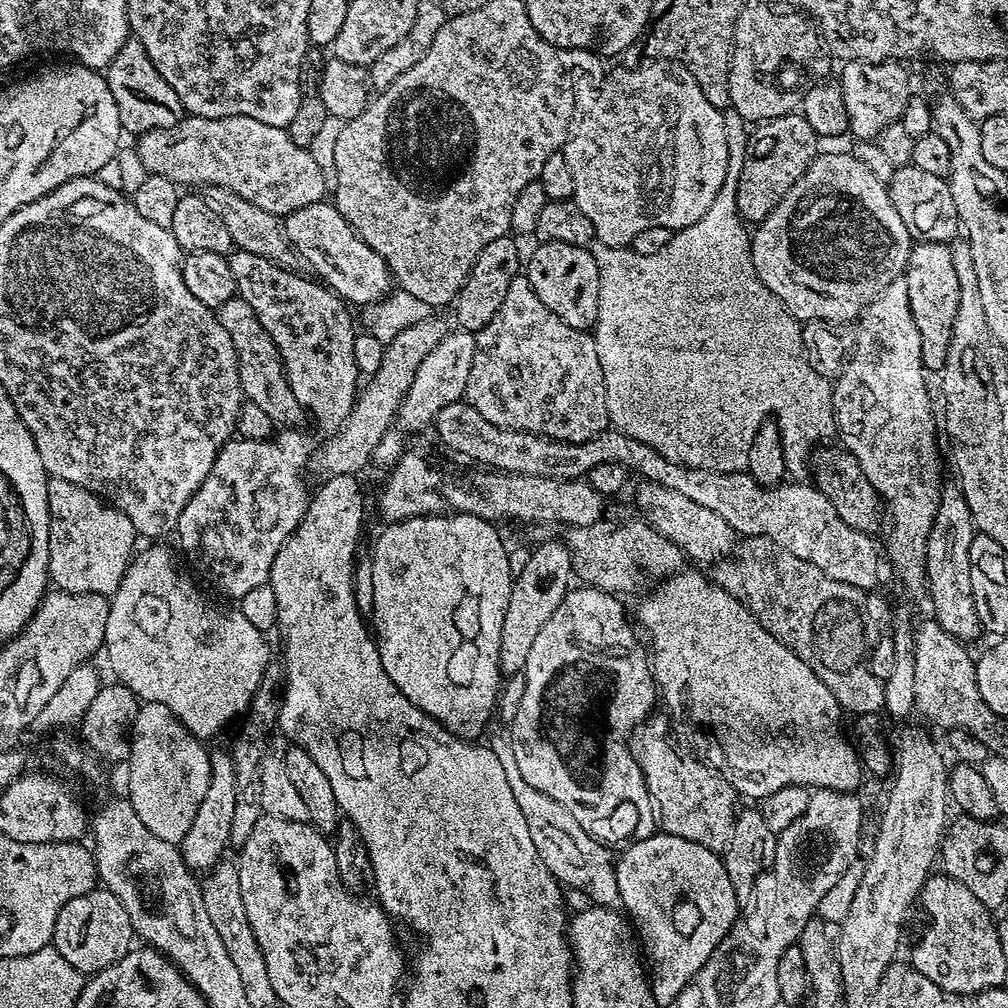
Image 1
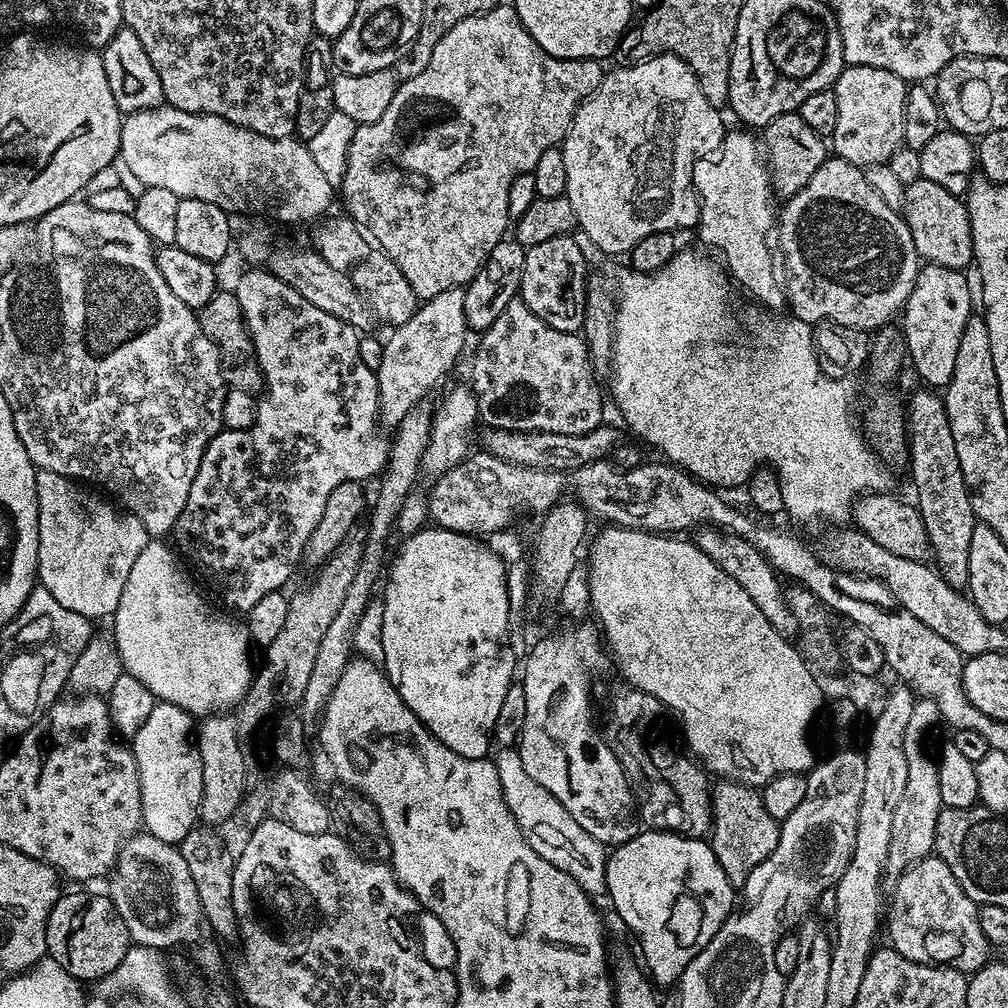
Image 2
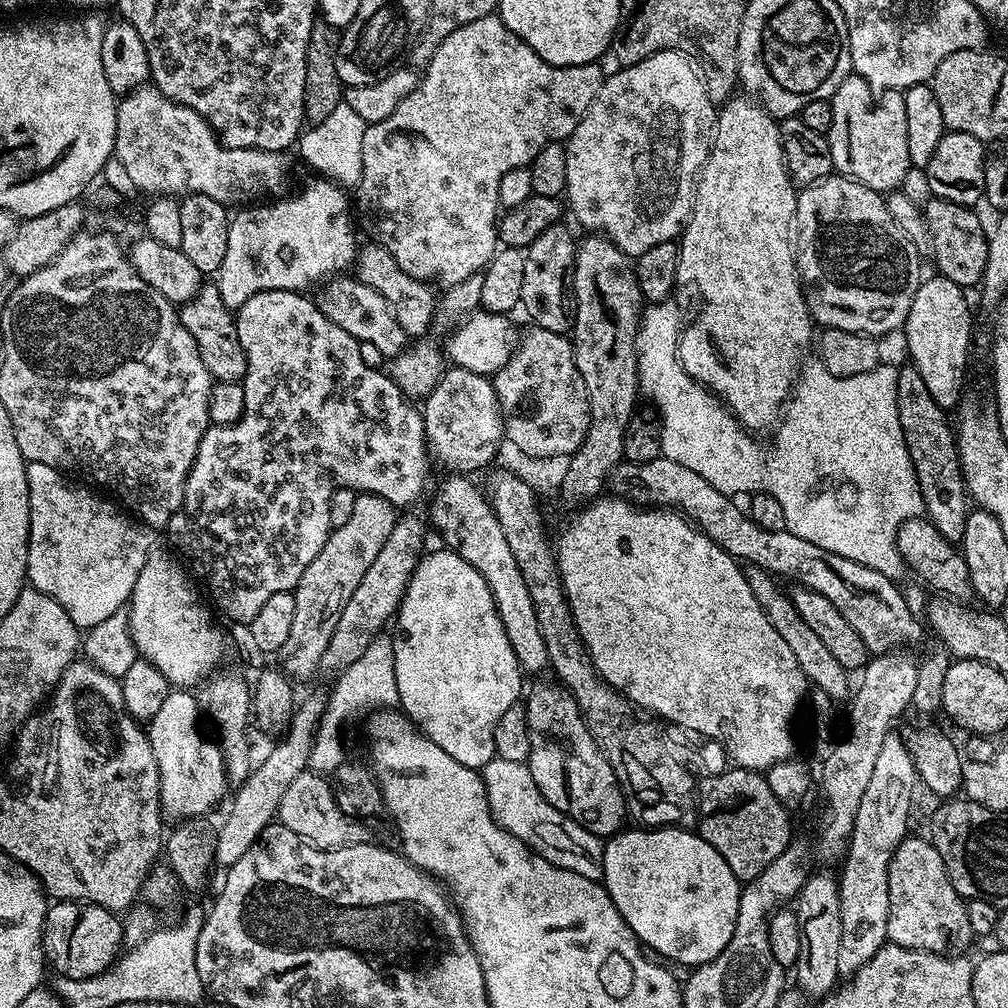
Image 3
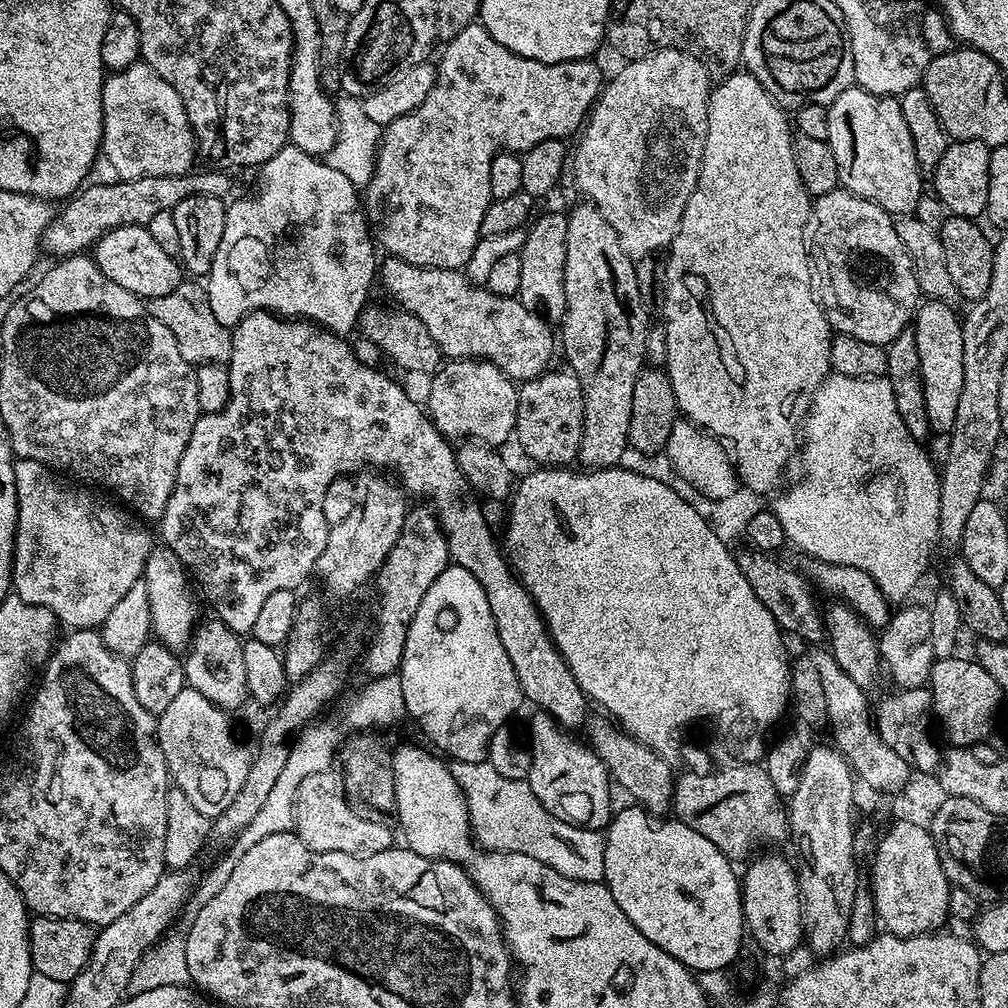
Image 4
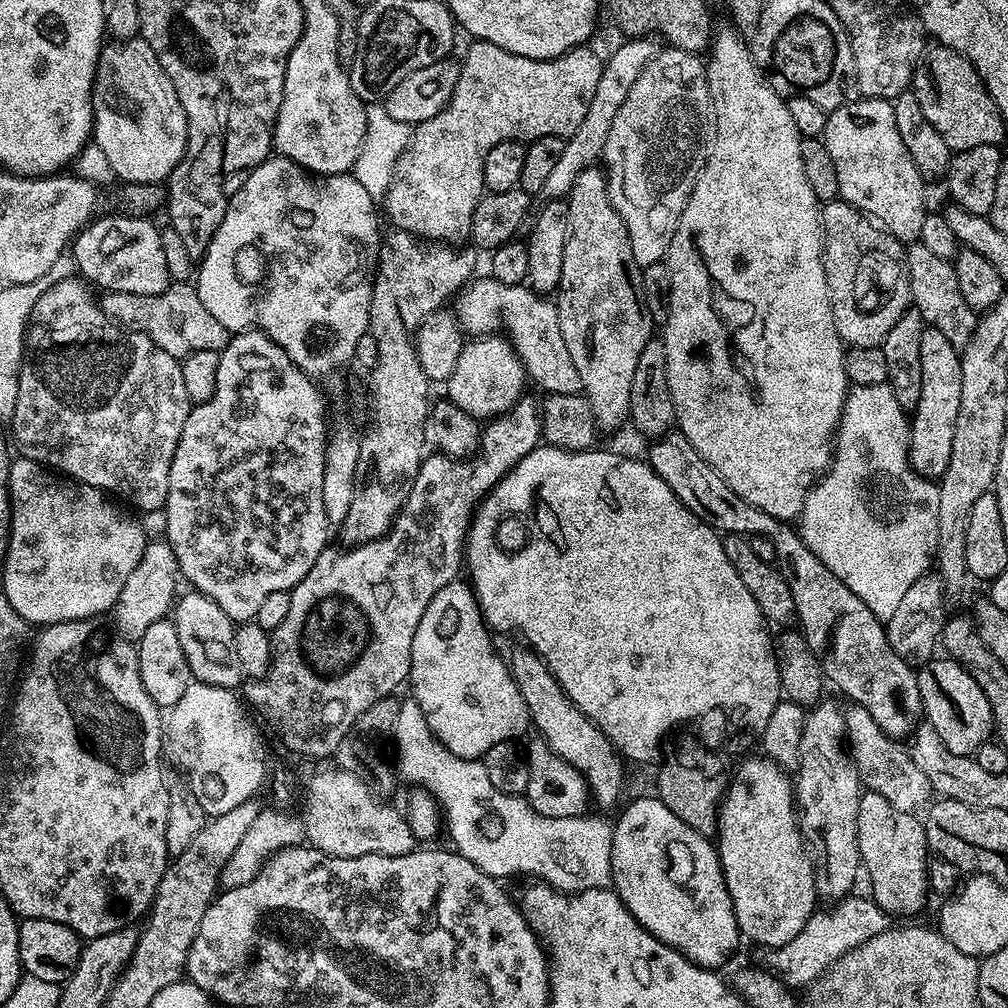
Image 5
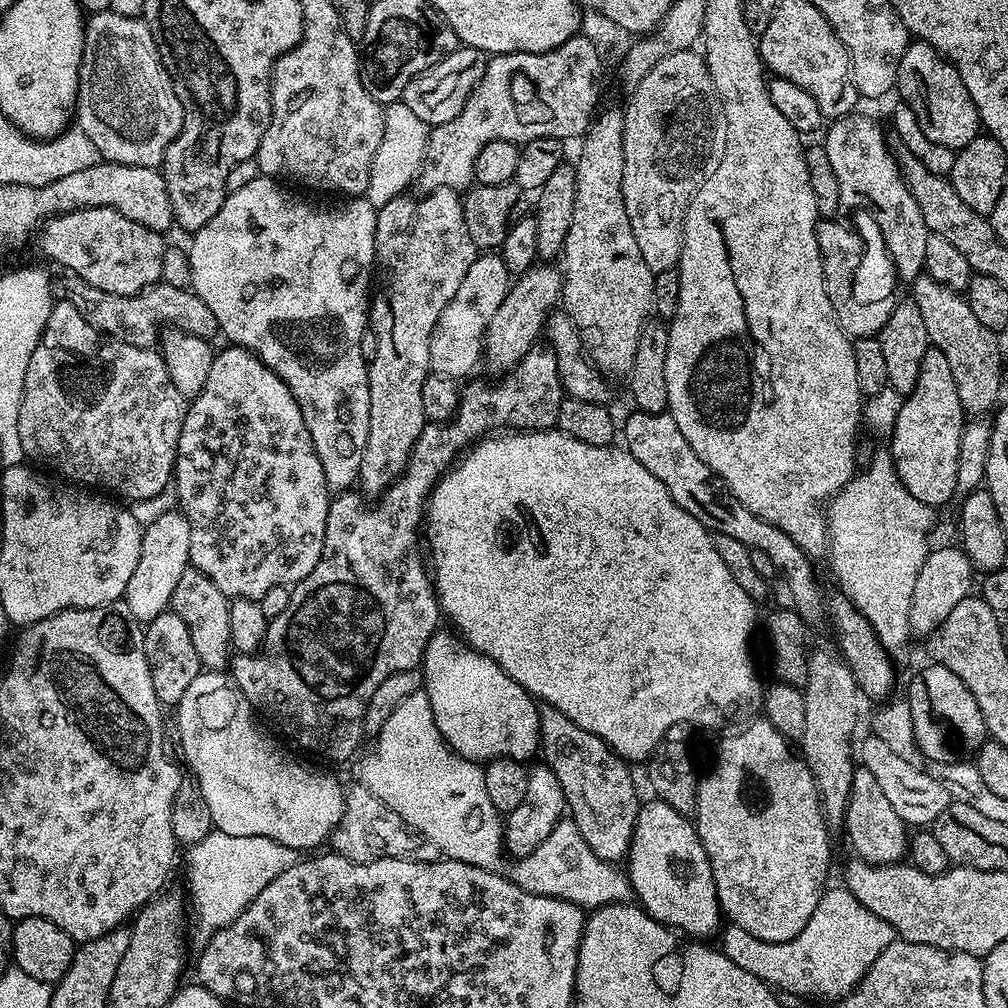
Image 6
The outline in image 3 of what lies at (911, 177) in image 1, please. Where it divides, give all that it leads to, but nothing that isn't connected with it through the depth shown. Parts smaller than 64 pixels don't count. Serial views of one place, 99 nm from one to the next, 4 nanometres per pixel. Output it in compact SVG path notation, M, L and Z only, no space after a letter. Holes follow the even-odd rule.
M932 198L923 205L924 221L928 227L927 243L932 244L932 256L936 259L935 271L950 278L959 288L971 290L984 279L986 254L988 253L988 232L986 224L969 205L955 204L949 200Z

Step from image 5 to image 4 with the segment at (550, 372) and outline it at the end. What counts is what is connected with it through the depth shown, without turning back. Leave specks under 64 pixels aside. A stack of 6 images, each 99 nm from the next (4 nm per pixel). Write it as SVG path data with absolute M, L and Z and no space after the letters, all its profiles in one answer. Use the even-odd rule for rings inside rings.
M396 256L379 265L378 280L405 312L414 314L430 332L430 338L445 357L453 360L486 359L510 379L523 382L549 371L558 340L549 321L526 310L516 296L499 296L474 284L463 271L454 268L423 268Z

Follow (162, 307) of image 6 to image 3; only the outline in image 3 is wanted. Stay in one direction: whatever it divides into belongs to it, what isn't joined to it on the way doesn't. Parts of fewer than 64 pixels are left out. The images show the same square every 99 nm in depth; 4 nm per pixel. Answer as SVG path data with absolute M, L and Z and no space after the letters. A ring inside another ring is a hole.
M214 282L201 283L198 294L186 303L179 305L180 321L186 330L190 330L190 338L198 346L198 354L202 354L202 362L206 370L210 370L213 381L243 381L246 374L246 354L242 350L242 342L238 342L238 330L233 309L222 302L222 294Z

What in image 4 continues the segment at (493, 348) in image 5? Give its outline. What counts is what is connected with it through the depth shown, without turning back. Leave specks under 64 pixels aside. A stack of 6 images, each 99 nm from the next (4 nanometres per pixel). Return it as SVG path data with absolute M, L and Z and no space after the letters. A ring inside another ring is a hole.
M483 358L449 359L431 380L426 411L431 416L434 426L444 436L481 440L484 444L493 446L501 446L500 444L513 439L520 405L518 384L505 372L498 370L498 366Z

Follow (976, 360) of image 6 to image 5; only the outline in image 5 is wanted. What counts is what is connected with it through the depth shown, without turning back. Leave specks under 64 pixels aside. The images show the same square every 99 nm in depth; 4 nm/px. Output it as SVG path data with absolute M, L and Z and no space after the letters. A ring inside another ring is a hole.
M919 242L909 243L907 248L906 271L912 291L911 303L922 314L927 327L942 330L942 334L950 338L957 350L963 349L974 334L978 314L970 306L966 306L966 298L962 298L962 290L958 290L955 263L951 259L938 257L929 247Z

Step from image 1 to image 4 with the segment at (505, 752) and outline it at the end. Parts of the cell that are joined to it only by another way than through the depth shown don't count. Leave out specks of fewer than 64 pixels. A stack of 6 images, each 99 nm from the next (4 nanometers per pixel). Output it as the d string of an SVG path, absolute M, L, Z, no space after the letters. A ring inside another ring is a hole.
M487 759L482 762L456 762L451 765L451 770L458 786L464 791L468 803L468 821L472 823L475 843L481 849L490 852L526 854L530 858L538 858L538 862L546 862L546 866L558 870L558 874L566 874L566 878L595 884L603 881L606 866L604 836L597 829L579 828L554 818L554 814L550 814L542 806L542 802L538 802L527 780L502 778L502 774L498 774L498 770L494 770L494 766L490 766Z

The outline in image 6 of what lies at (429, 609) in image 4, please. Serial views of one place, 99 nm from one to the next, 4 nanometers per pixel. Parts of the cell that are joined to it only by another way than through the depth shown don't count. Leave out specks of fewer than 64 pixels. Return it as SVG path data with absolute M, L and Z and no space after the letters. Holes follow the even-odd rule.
M438 630L430 638L422 661L422 671L424 673L423 691L427 692L430 698L430 706L434 710L434 722L438 726L442 738L458 755L467 760L487 762L489 760L497 760L499 756L508 756L512 760L528 762L528 759L530 759L532 755L537 755L540 746L540 708L538 707L537 701L521 684L514 682L514 678L510 678L510 674L506 674L506 670L502 670L502 666L498 666L498 662L494 662L491 656L484 656L481 652L475 652L474 649L469 648L467 643L465 643L455 631L444 631L445 630Z

